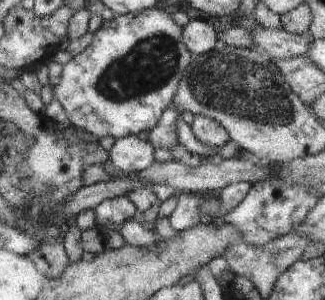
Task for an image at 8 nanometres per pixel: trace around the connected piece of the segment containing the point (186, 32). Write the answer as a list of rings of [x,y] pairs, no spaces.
[[[204,17],[189,19],[181,30],[182,43],[191,54],[200,55],[216,47],[216,34]]]

